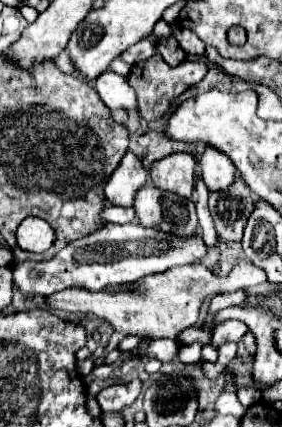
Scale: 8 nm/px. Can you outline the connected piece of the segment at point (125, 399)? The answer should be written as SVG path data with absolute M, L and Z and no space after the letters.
M134 379L126 385L114 385L108 389L102 389L98 395L98 403L102 411L122 411L124 407L132 405L142 389L142 381Z

